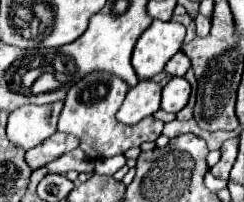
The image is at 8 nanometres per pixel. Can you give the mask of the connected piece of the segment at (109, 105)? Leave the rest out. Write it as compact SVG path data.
M91 72L85 78L81 78L77 84L73 84L67 92L65 98L65 106L63 112L59 116L59 128L61 132L67 134L75 134L81 140L81 150L91 158L107 158L107 156L115 156L115 154L123 154L125 150L133 148L133 146L141 146L143 142L153 142L161 136L163 130L163 122L155 120L153 116L143 118L139 124L127 126L121 124L115 114L119 110L119 104L123 102L125 94L127 94L129 86L125 80L121 80L119 76L111 74L111 72Z

